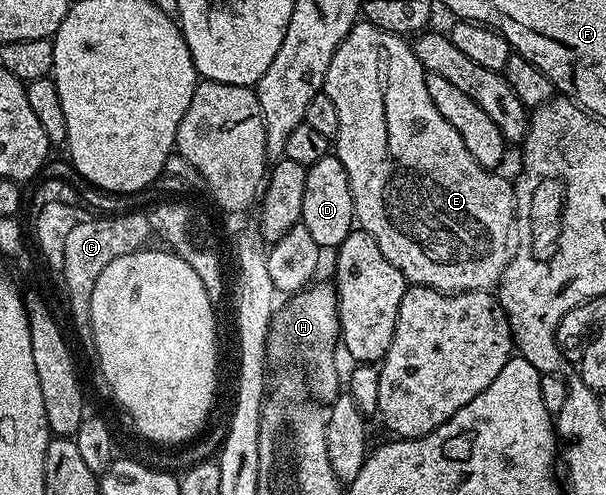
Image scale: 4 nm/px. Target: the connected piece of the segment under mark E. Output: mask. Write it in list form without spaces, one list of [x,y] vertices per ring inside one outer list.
[[[359,20],[350,32],[341,40],[339,47],[333,52],[333,58],[329,61],[329,70],[325,73],[322,93],[333,100],[337,107],[337,132],[333,139],[333,154],[341,160],[345,168],[345,176],[349,176],[349,188],[353,196],[353,208],[358,229],[369,232],[377,240],[377,248],[385,252],[385,260],[393,264],[405,275],[412,286],[428,286],[434,290],[440,290],[443,294],[460,294],[470,290],[486,290],[498,287],[499,280],[503,276],[503,269],[509,261],[509,249],[507,241],[513,238],[513,223],[517,217],[515,208],[515,187],[512,179],[502,178],[495,174],[494,169],[481,165],[465,148],[465,140],[461,140],[461,132],[437,112],[437,104],[429,97],[427,87],[427,71],[417,60],[412,43],[406,37],[398,34],[390,34],[388,30],[377,28],[371,22]]]

